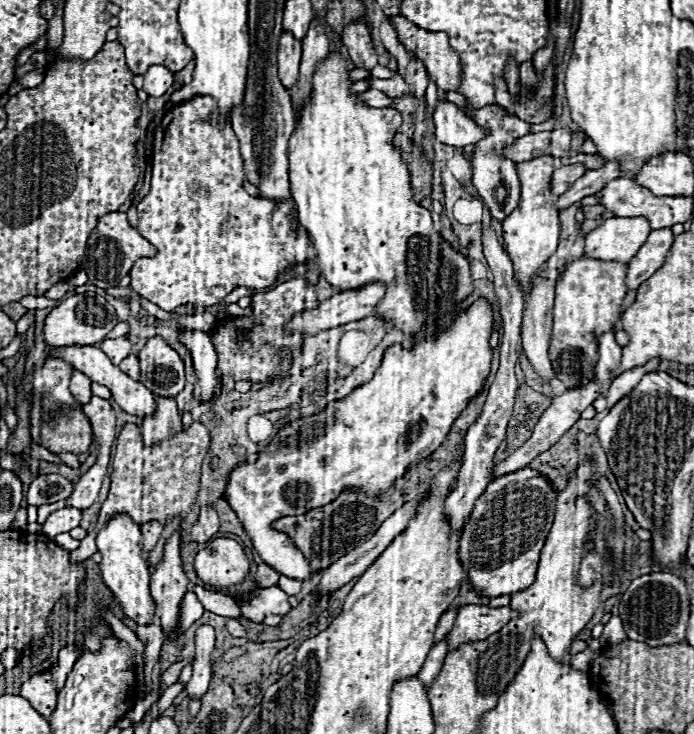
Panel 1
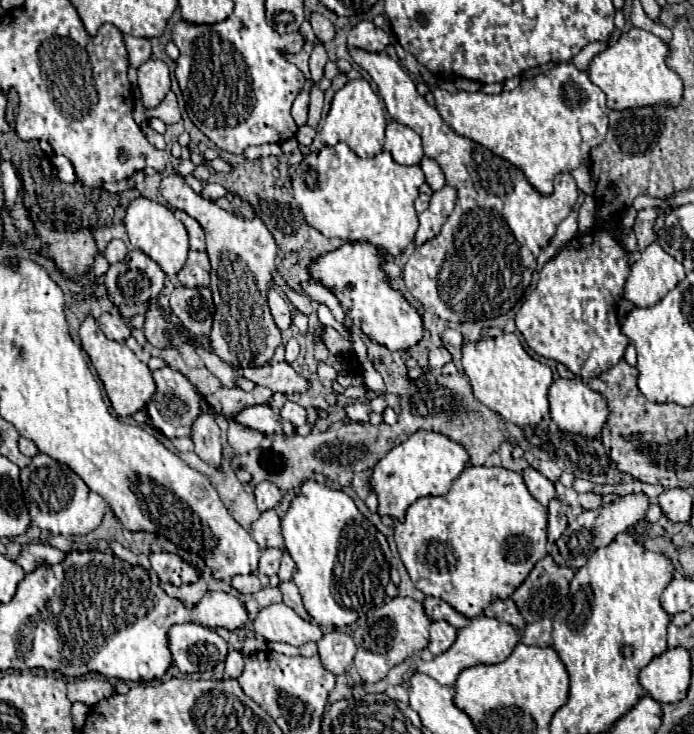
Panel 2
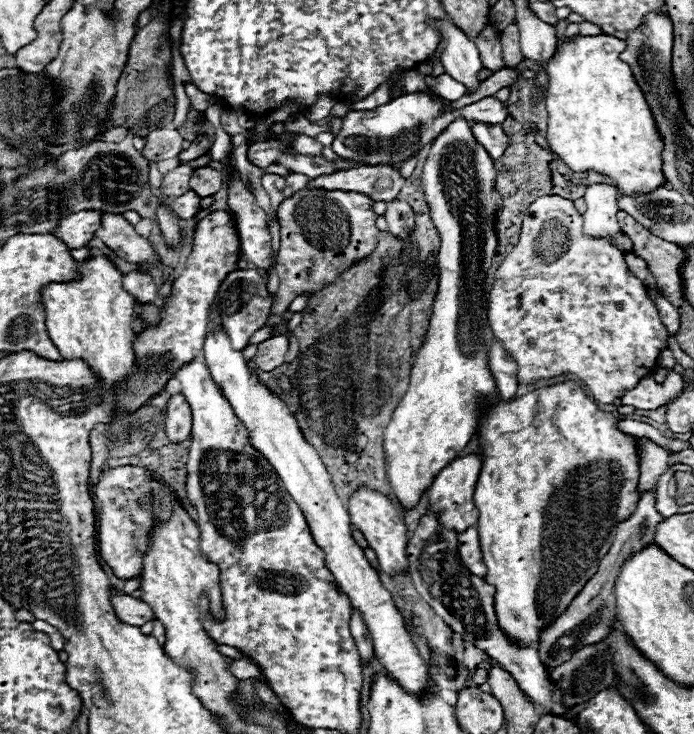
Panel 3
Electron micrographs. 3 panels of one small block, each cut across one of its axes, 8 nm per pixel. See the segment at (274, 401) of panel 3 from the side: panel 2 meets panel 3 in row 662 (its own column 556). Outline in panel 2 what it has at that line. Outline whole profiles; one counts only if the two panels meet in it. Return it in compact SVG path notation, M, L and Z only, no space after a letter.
M566 378L554 380L548 392L548 400L550 400L550 416L554 416L558 428L568 434L580 434L586 440L596 438L608 418L608 406L604 396L590 390L588 384L584 384L582 380L566 380Z

